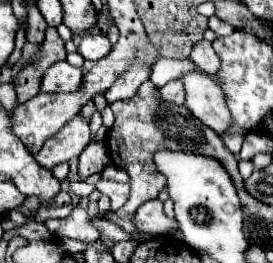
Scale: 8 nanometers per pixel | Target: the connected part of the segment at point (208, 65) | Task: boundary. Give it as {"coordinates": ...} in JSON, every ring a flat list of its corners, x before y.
{"coordinates":[[201,39,199,43,193,45,189,59,191,59,201,71,205,71,207,75,215,75,217,69,219,69,219,57,217,57,217,53,213,51,211,43,205,41,205,39]]}

